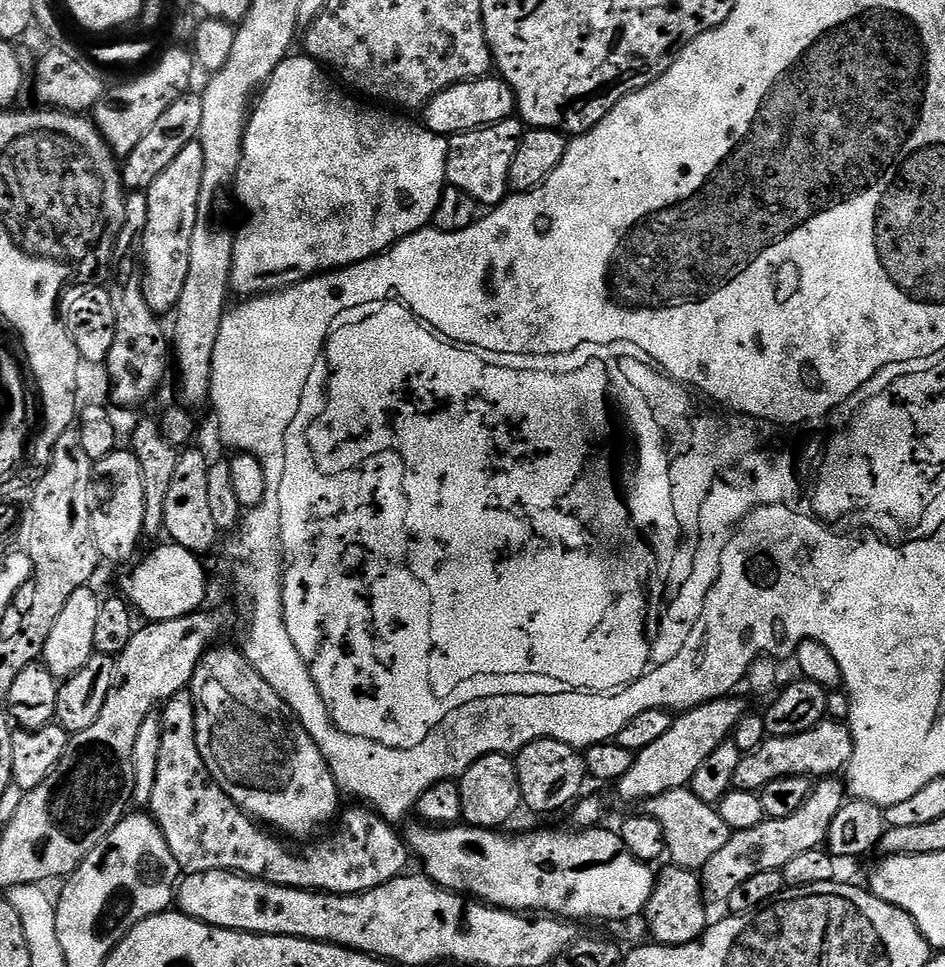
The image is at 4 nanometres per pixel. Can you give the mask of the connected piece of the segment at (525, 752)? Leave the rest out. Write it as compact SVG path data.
M535 740L515 753L514 759L520 799L525 809L529 808L532 812L556 812L559 808L567 809L581 795L579 792L586 781L584 758L569 744L557 740Z

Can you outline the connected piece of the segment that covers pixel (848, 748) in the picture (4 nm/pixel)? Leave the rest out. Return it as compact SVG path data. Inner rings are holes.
M825 719L818 726L806 730L806 734L790 734L789 736L768 736L753 752L743 753L738 762L738 770L734 770L733 788L747 792L761 792L770 782L778 782L780 778L791 776L810 776L813 778L836 778L847 769L850 758L854 758L854 738L852 728L838 720Z

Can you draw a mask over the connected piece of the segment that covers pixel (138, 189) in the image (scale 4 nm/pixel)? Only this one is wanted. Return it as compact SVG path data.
M189 90L182 98L178 98L158 117L158 123L134 146L130 155L122 160L122 183L129 193L143 193L154 182L158 182L162 170L178 158L182 146L190 146L197 143L200 131L202 130L202 95Z

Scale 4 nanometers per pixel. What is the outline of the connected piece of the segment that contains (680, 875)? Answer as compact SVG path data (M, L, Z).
M669 863L668 868L656 872L656 885L650 894L650 902L645 906L642 920L648 923L648 932L657 944L682 946L701 939L710 927L709 905L704 899L700 877L693 869L680 868Z

